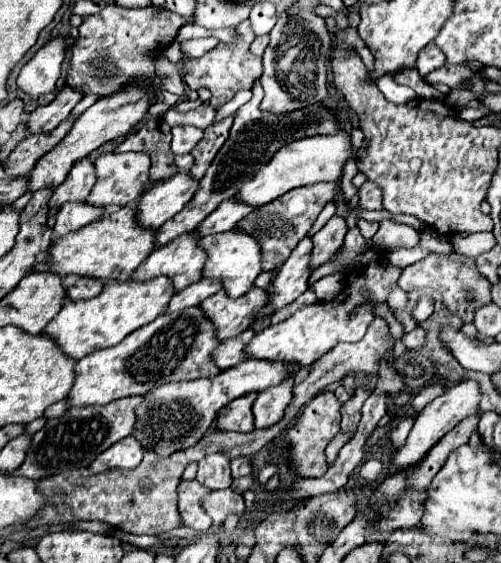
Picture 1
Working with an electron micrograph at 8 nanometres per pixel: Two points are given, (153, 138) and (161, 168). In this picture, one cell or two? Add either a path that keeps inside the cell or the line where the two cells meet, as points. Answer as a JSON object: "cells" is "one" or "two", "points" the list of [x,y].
{"cells":"one","points":[[159,153]]}

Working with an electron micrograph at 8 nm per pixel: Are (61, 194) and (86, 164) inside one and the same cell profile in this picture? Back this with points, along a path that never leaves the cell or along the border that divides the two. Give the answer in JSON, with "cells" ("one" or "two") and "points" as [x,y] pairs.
{"cells":"one","points":[[72,183]]}

